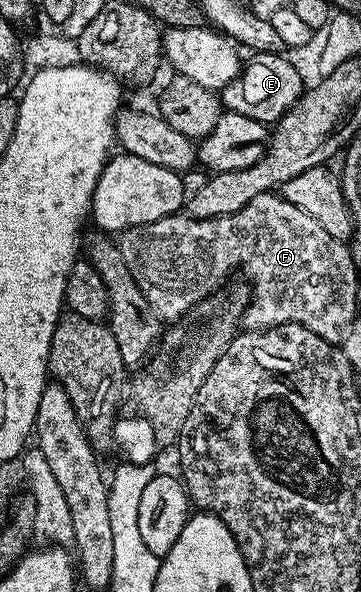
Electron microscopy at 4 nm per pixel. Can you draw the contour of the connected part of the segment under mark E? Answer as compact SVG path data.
M257 53L248 58L238 75L221 91L223 108L228 113L249 115L249 119L257 119L262 125L274 126L303 96L303 77L283 53Z

